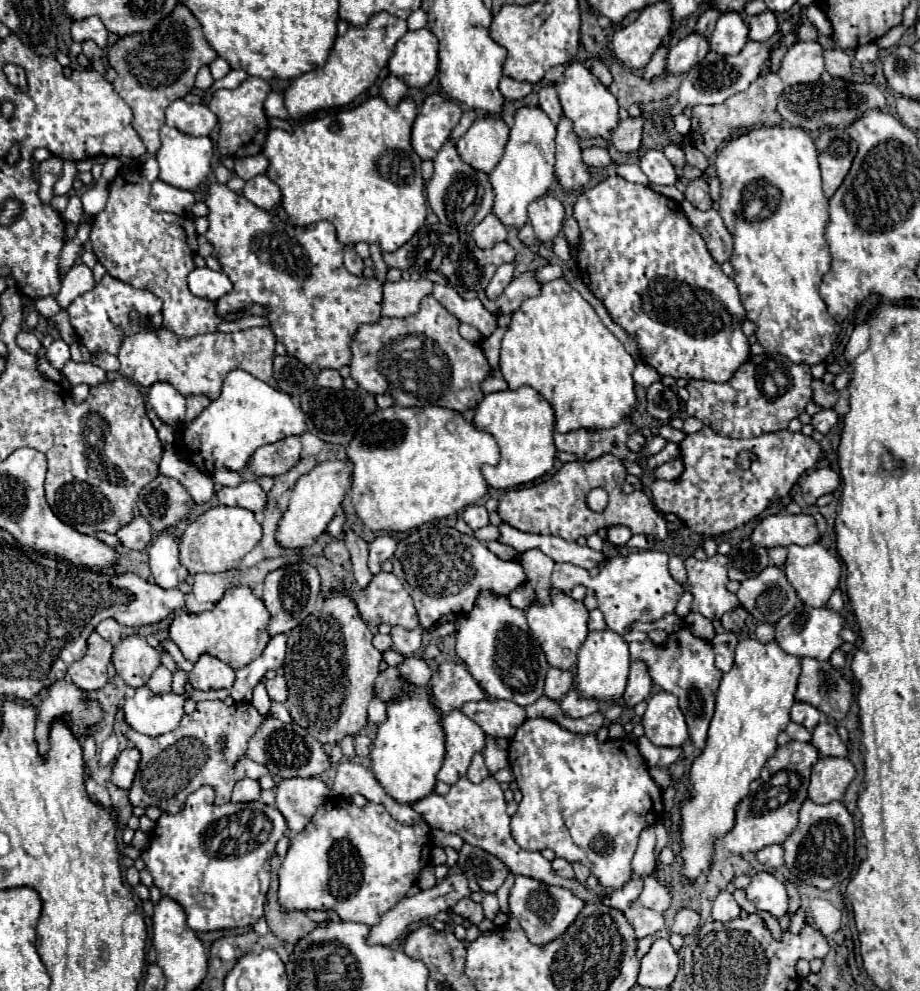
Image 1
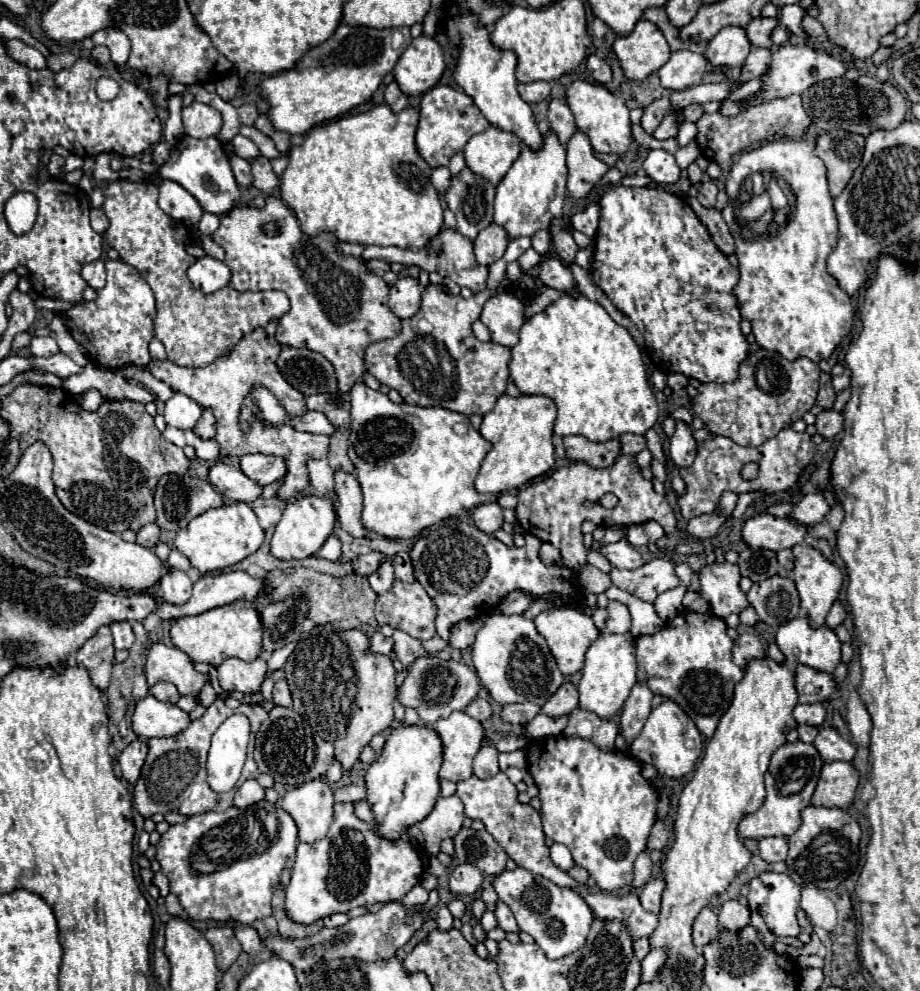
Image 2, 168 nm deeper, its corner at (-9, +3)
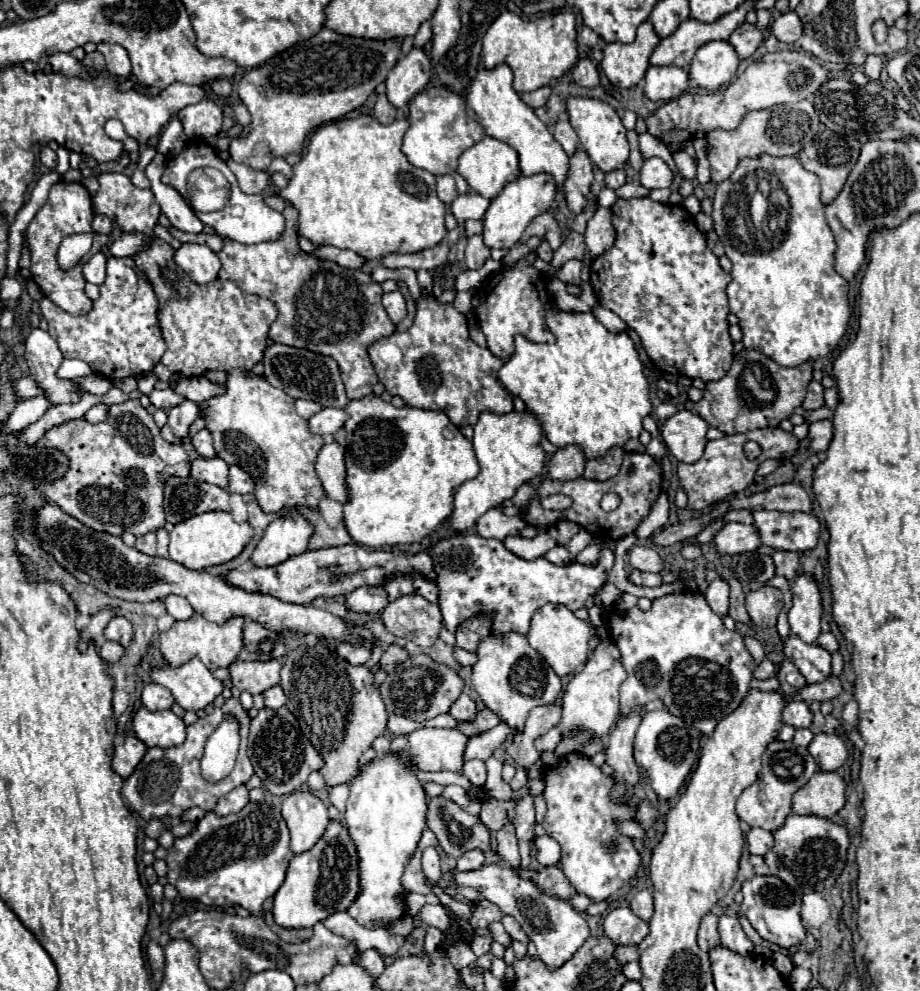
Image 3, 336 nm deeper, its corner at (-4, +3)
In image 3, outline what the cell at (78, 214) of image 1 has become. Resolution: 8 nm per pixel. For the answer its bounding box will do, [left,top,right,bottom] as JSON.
[92,216,114,234]

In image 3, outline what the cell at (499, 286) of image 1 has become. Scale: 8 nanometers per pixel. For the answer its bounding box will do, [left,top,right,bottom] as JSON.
[368,296,512,428]

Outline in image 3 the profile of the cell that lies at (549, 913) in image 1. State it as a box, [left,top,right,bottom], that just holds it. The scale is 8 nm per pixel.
[452,864,590,970]

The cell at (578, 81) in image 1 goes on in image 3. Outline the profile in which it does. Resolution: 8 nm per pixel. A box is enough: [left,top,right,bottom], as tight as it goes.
[568,98,630,172]

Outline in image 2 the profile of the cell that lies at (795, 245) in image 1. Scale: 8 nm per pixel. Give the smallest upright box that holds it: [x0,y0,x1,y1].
[723,138,853,362]

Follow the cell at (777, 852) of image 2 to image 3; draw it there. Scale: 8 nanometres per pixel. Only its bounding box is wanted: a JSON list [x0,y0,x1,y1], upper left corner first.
[746,828,774,856]

